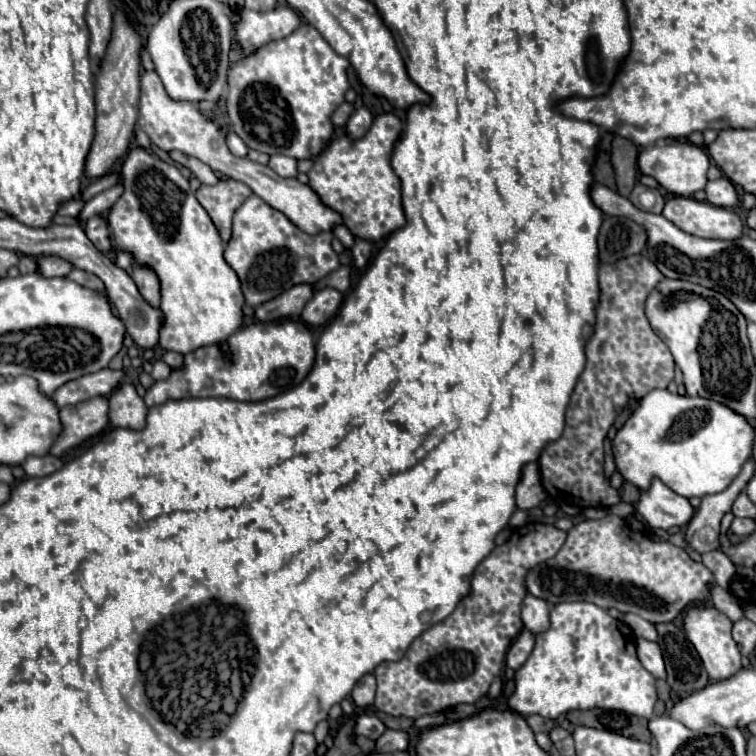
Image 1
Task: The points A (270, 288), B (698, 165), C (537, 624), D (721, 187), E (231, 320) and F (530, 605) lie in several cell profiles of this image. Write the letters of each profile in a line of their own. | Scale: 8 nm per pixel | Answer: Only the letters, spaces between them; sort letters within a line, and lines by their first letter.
A
B
C F
D
E

